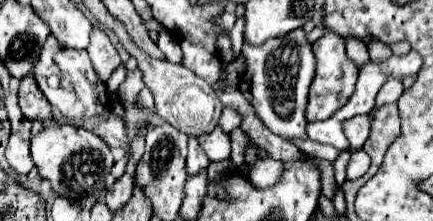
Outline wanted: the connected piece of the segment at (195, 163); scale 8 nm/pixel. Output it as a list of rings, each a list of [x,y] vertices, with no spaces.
[[[189,137],[189,153],[187,153],[187,175],[195,175],[209,165],[205,151],[199,147],[195,137]]]

